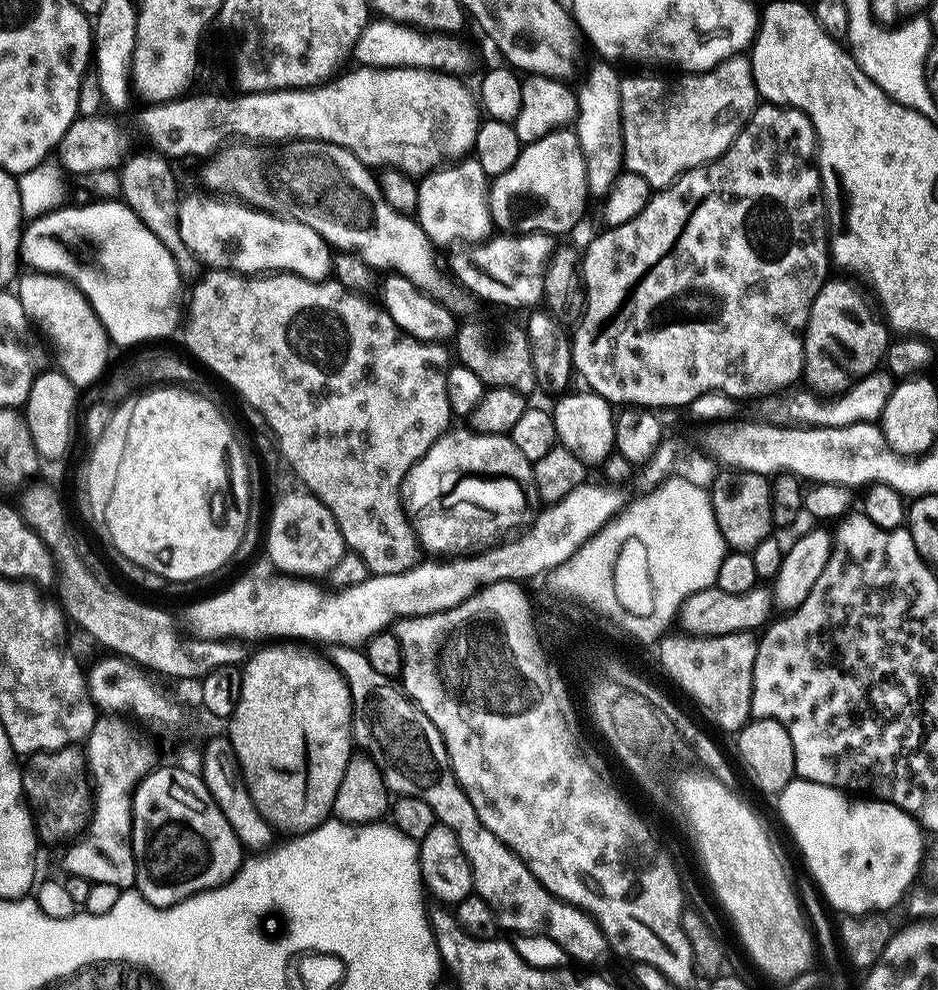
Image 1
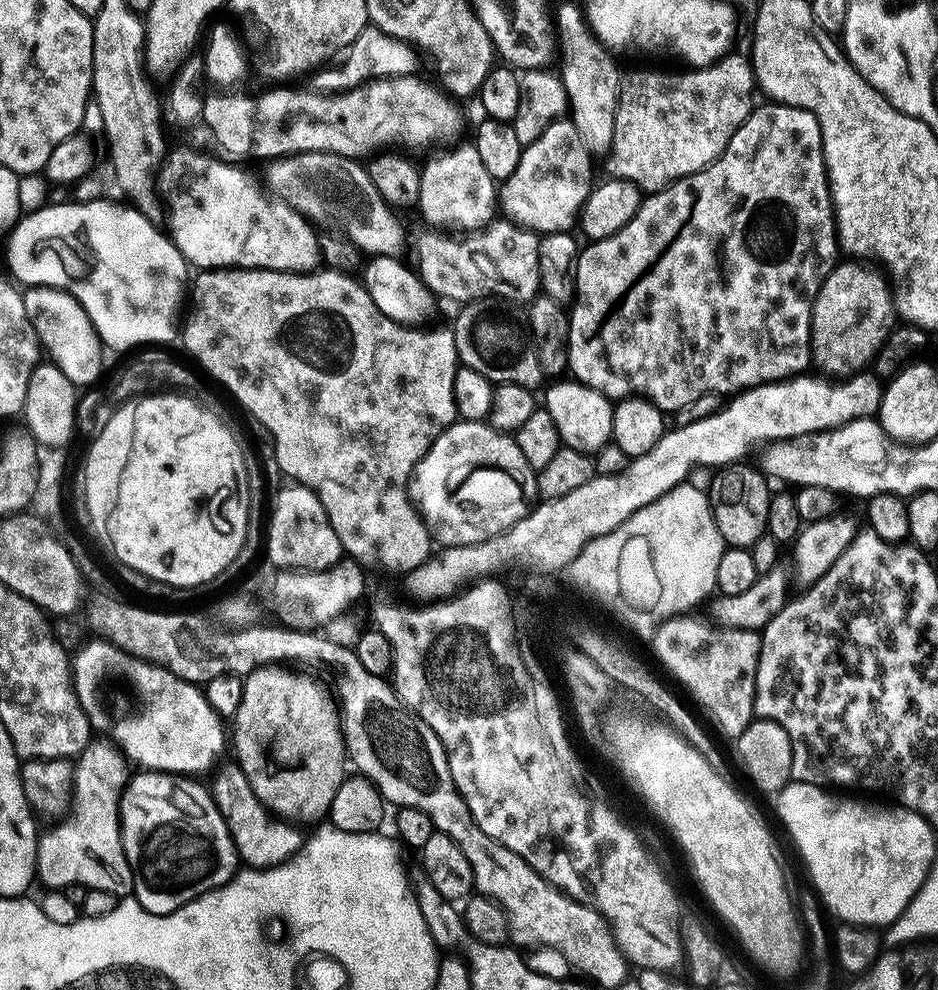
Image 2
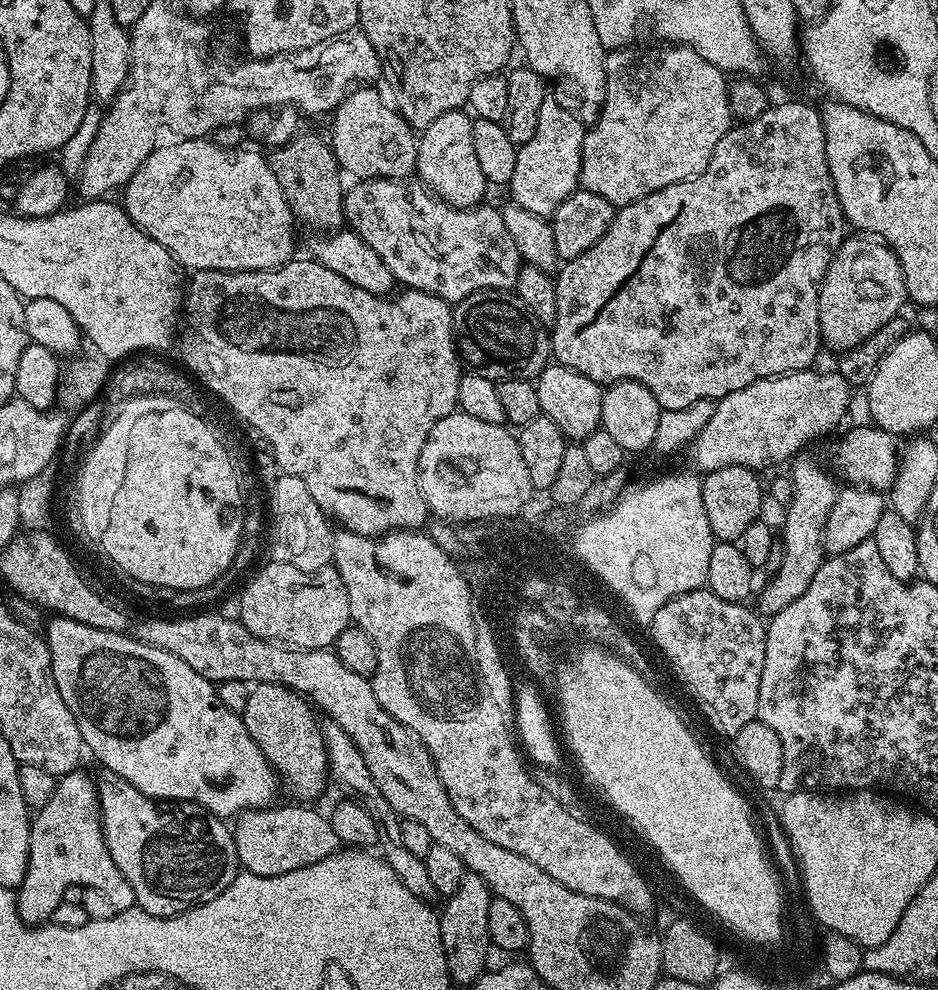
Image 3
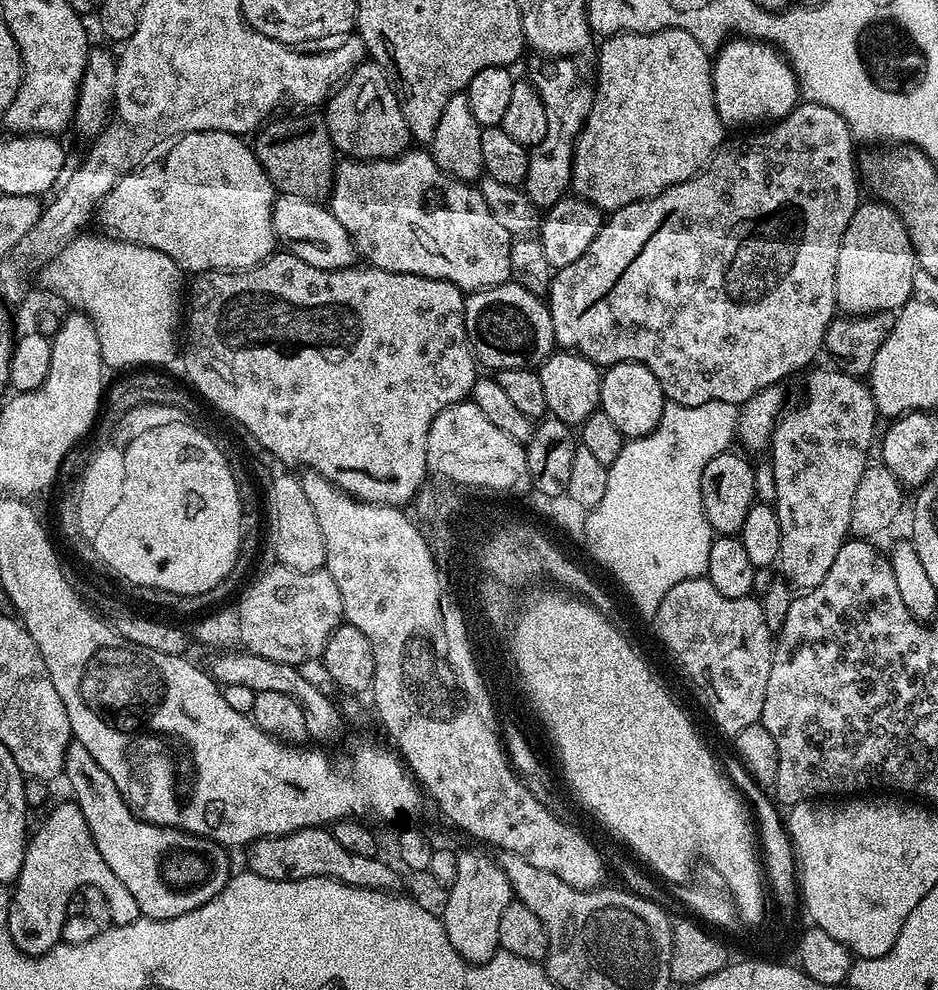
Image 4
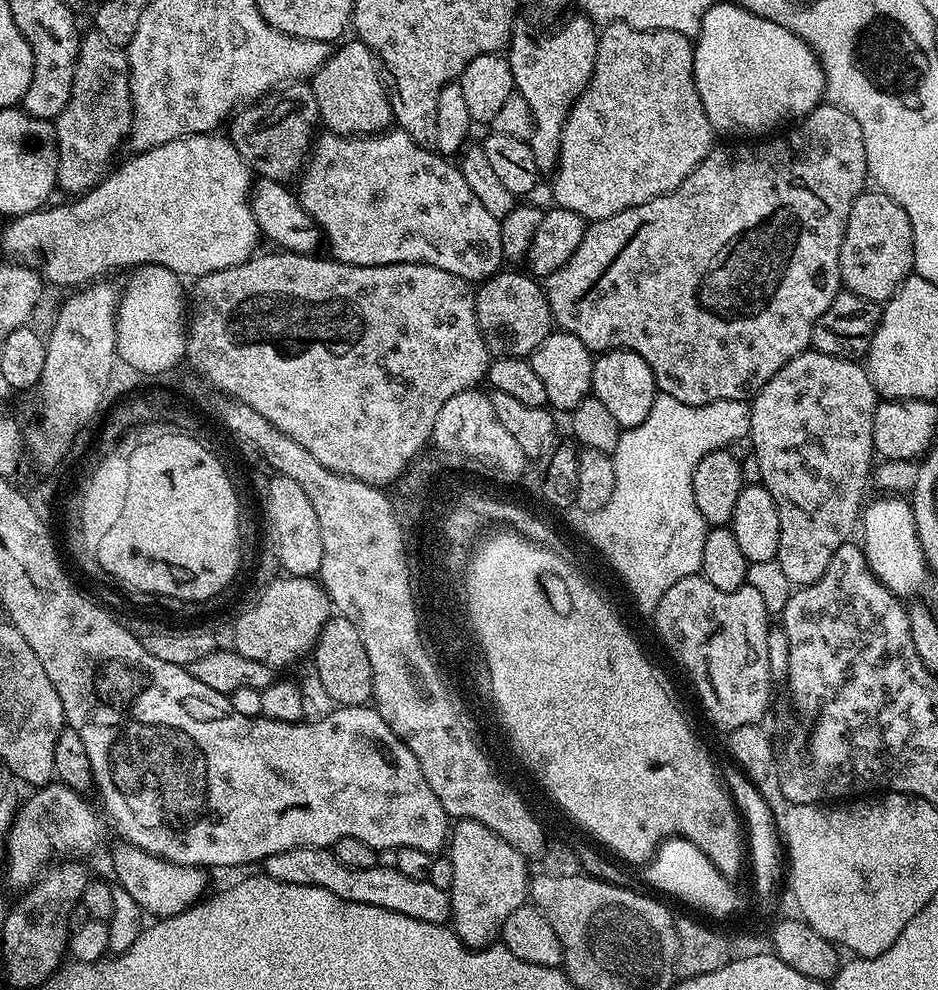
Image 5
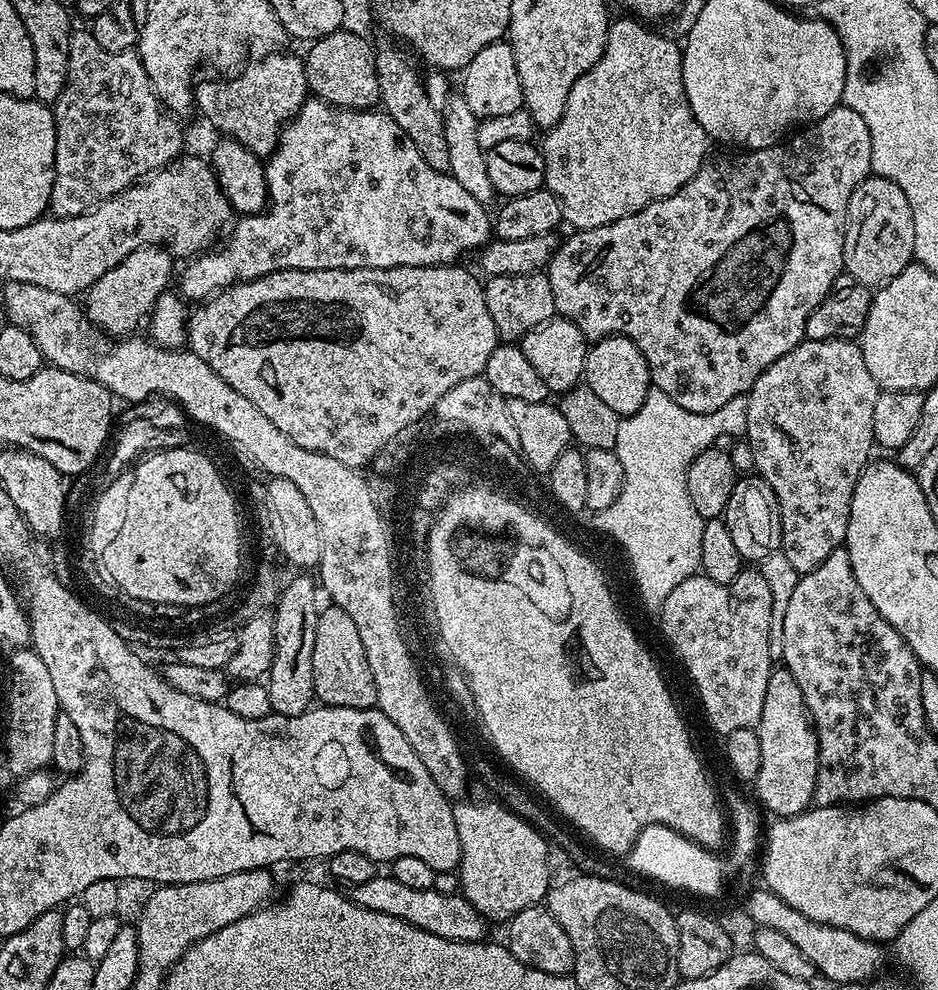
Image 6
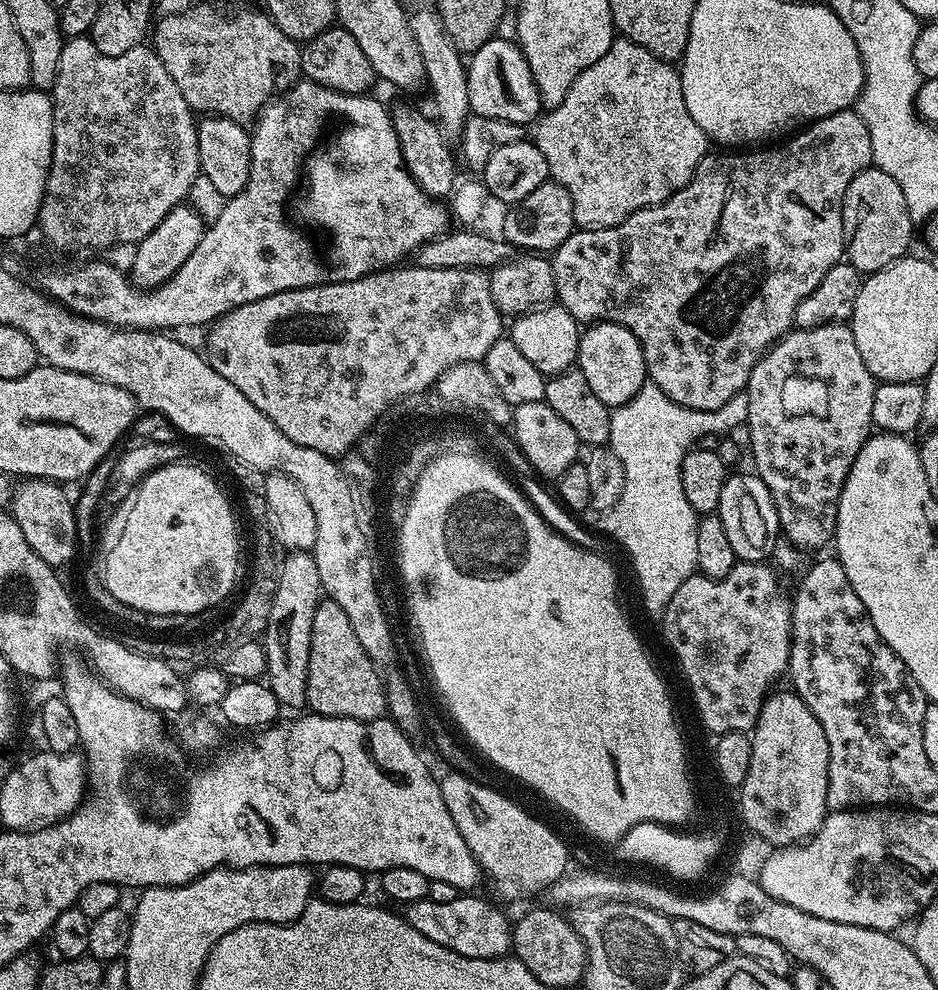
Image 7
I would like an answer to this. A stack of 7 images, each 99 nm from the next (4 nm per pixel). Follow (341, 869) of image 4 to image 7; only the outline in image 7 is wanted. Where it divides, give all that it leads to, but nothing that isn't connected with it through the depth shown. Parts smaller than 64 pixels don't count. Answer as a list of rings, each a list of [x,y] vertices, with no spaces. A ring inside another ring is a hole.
[[[458,894],[454,902],[434,902],[419,900],[413,904],[405,904],[402,915],[414,930],[426,934],[430,942],[438,942],[438,946],[446,946],[454,954],[462,954],[466,958],[486,958],[498,960],[512,952],[511,919],[504,917],[500,908],[495,908],[488,900],[476,894]]]

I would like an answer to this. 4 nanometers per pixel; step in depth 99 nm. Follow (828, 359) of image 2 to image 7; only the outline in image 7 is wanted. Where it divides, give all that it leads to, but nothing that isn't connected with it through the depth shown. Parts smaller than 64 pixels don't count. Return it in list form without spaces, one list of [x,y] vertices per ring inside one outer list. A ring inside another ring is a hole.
[[[875,166],[863,168],[850,182],[848,196],[852,198],[860,196],[860,208],[864,213],[857,218],[856,229],[853,232],[851,229],[850,239],[846,244],[847,263],[853,264],[857,272],[867,274],[890,266],[909,251],[908,243],[912,240],[914,217],[912,211],[908,208],[906,194],[902,194],[902,186],[898,182],[894,182],[894,178],[890,178],[890,174],[886,174],[881,168]]]

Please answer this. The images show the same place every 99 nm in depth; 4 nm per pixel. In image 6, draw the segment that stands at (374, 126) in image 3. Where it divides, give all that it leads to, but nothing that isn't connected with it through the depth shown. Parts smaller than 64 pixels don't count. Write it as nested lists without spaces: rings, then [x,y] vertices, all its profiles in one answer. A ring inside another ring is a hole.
[[[341,30],[315,41],[303,57],[308,91],[317,100],[325,100],[336,108],[372,110],[380,104],[380,83],[376,73],[376,52],[364,36]]]

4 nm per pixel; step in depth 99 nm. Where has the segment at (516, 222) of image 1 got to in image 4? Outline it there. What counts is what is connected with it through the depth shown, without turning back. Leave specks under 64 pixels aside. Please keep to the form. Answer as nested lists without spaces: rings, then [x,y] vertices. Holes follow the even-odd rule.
[[[533,55],[528,64],[527,79],[531,80],[542,106],[546,106],[546,138],[538,142],[528,154],[528,173],[522,190],[537,209],[547,210],[564,199],[572,182],[572,151],[584,125],[584,119],[592,109],[593,93],[584,89],[580,81],[580,68],[572,58],[545,58]]]

